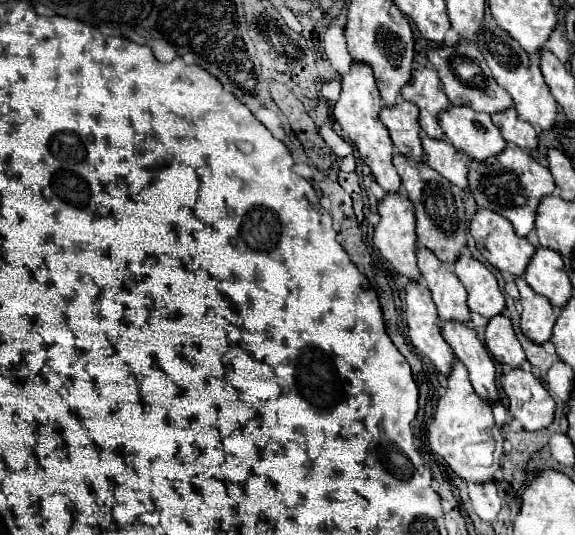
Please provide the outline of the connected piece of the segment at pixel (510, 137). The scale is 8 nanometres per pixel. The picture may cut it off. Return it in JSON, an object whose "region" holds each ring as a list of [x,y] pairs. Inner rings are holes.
{"region":[[[509,108],[501,114],[493,114],[491,118],[497,124],[497,128],[501,130],[501,136],[505,138],[507,144],[519,146],[523,150],[535,150],[537,148],[535,128],[529,126],[527,122],[519,120],[517,114],[515,114],[515,108]]]}

